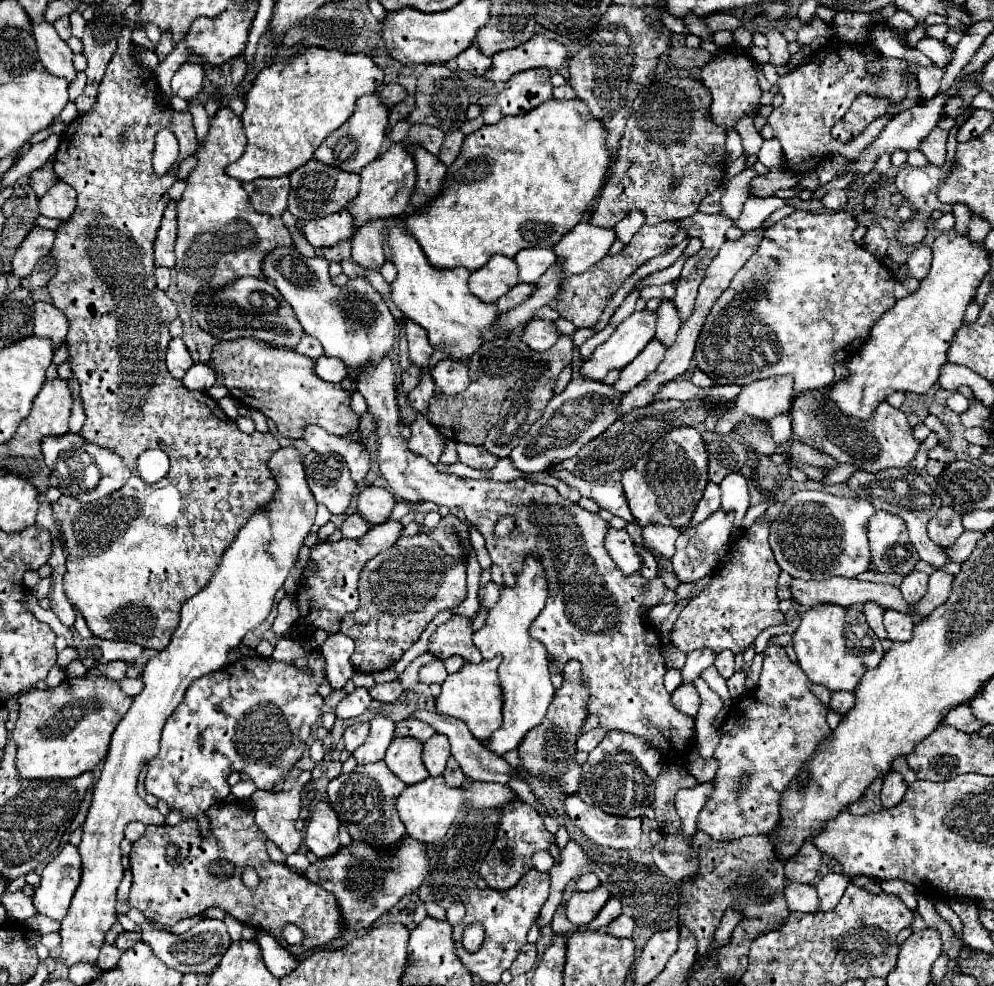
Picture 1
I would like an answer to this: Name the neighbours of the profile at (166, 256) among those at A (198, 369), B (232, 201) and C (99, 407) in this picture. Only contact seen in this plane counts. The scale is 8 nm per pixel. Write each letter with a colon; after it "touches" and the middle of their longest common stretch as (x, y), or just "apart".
A: apart
B: touches (176, 235)
C: touches (156, 234)

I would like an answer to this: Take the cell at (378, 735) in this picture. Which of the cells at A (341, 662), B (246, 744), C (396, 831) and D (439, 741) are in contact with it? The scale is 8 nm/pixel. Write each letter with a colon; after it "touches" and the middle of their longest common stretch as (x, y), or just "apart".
A: apart
B: apart
C: touches (370, 762)
D: apart

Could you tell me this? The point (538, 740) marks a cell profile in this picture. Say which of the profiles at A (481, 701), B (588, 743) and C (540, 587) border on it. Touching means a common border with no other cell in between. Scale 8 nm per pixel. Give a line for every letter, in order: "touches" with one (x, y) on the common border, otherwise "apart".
A: apart
B: touches (575, 742)
C: touches (540, 721)

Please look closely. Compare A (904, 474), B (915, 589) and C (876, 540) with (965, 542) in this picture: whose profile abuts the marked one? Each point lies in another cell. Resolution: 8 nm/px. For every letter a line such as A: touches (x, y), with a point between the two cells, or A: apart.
A: touches (945, 554)
B: apart
C: apart

